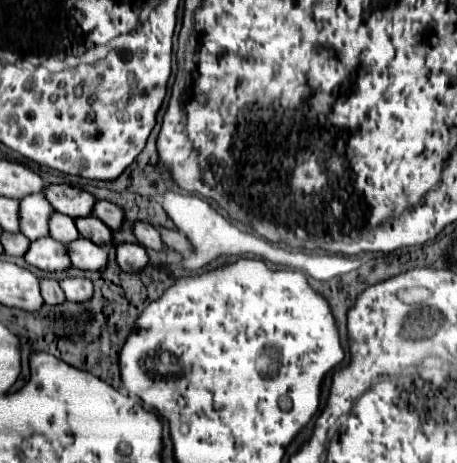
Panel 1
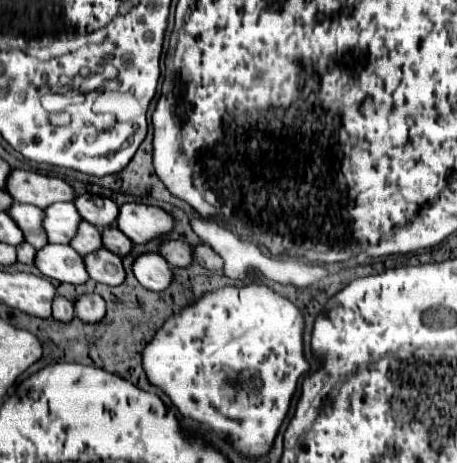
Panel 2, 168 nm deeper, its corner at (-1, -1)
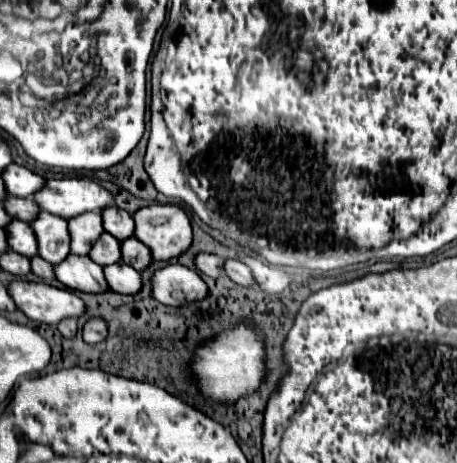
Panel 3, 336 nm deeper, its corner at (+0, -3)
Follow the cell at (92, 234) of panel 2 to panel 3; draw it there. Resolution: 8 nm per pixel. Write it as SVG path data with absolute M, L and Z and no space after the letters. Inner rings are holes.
M102 233L102 237L94 243L94 247L90 251L90 259L102 267L112 265L112 263L120 263L122 261L120 241L116 237L112 237L110 233Z

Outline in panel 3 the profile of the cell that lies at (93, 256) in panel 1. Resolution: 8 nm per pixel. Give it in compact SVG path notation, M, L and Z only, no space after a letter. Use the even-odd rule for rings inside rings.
M114 263L114 265L104 267L104 275L114 293L136 295L142 289L140 273L126 263Z

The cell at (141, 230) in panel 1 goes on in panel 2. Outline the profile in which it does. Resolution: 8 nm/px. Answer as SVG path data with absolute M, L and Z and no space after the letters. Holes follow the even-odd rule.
M163 239L159 243L159 255L163 253L163 259L169 261L173 267L187 267L193 263L191 257L191 245L179 239Z

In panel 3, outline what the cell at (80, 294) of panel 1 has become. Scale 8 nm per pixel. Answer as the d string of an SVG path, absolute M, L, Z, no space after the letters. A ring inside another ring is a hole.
M90 319L84 329L82 329L82 335L84 335L84 341L90 343L90 345L96 345L96 343L102 343L108 335L108 327L104 323L104 319Z

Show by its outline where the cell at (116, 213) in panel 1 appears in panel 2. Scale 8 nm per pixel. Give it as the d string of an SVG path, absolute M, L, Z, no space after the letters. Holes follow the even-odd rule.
M125 203L119 207L119 231L133 243L147 243L149 239L163 237L173 229L173 219L159 207L143 203Z

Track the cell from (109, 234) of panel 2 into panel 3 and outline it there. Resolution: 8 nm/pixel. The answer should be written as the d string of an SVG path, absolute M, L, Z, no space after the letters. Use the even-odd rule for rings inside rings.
M130 237L128 241L122 241L122 261L134 267L136 271L144 271L154 259L150 249L142 245L142 241L138 241L136 237Z

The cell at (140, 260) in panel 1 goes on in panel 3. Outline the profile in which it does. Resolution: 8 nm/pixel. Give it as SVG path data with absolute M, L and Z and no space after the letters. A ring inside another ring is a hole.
M168 265L154 273L152 295L164 305L182 307L192 301L208 297L208 285L202 281L196 269L184 265Z

